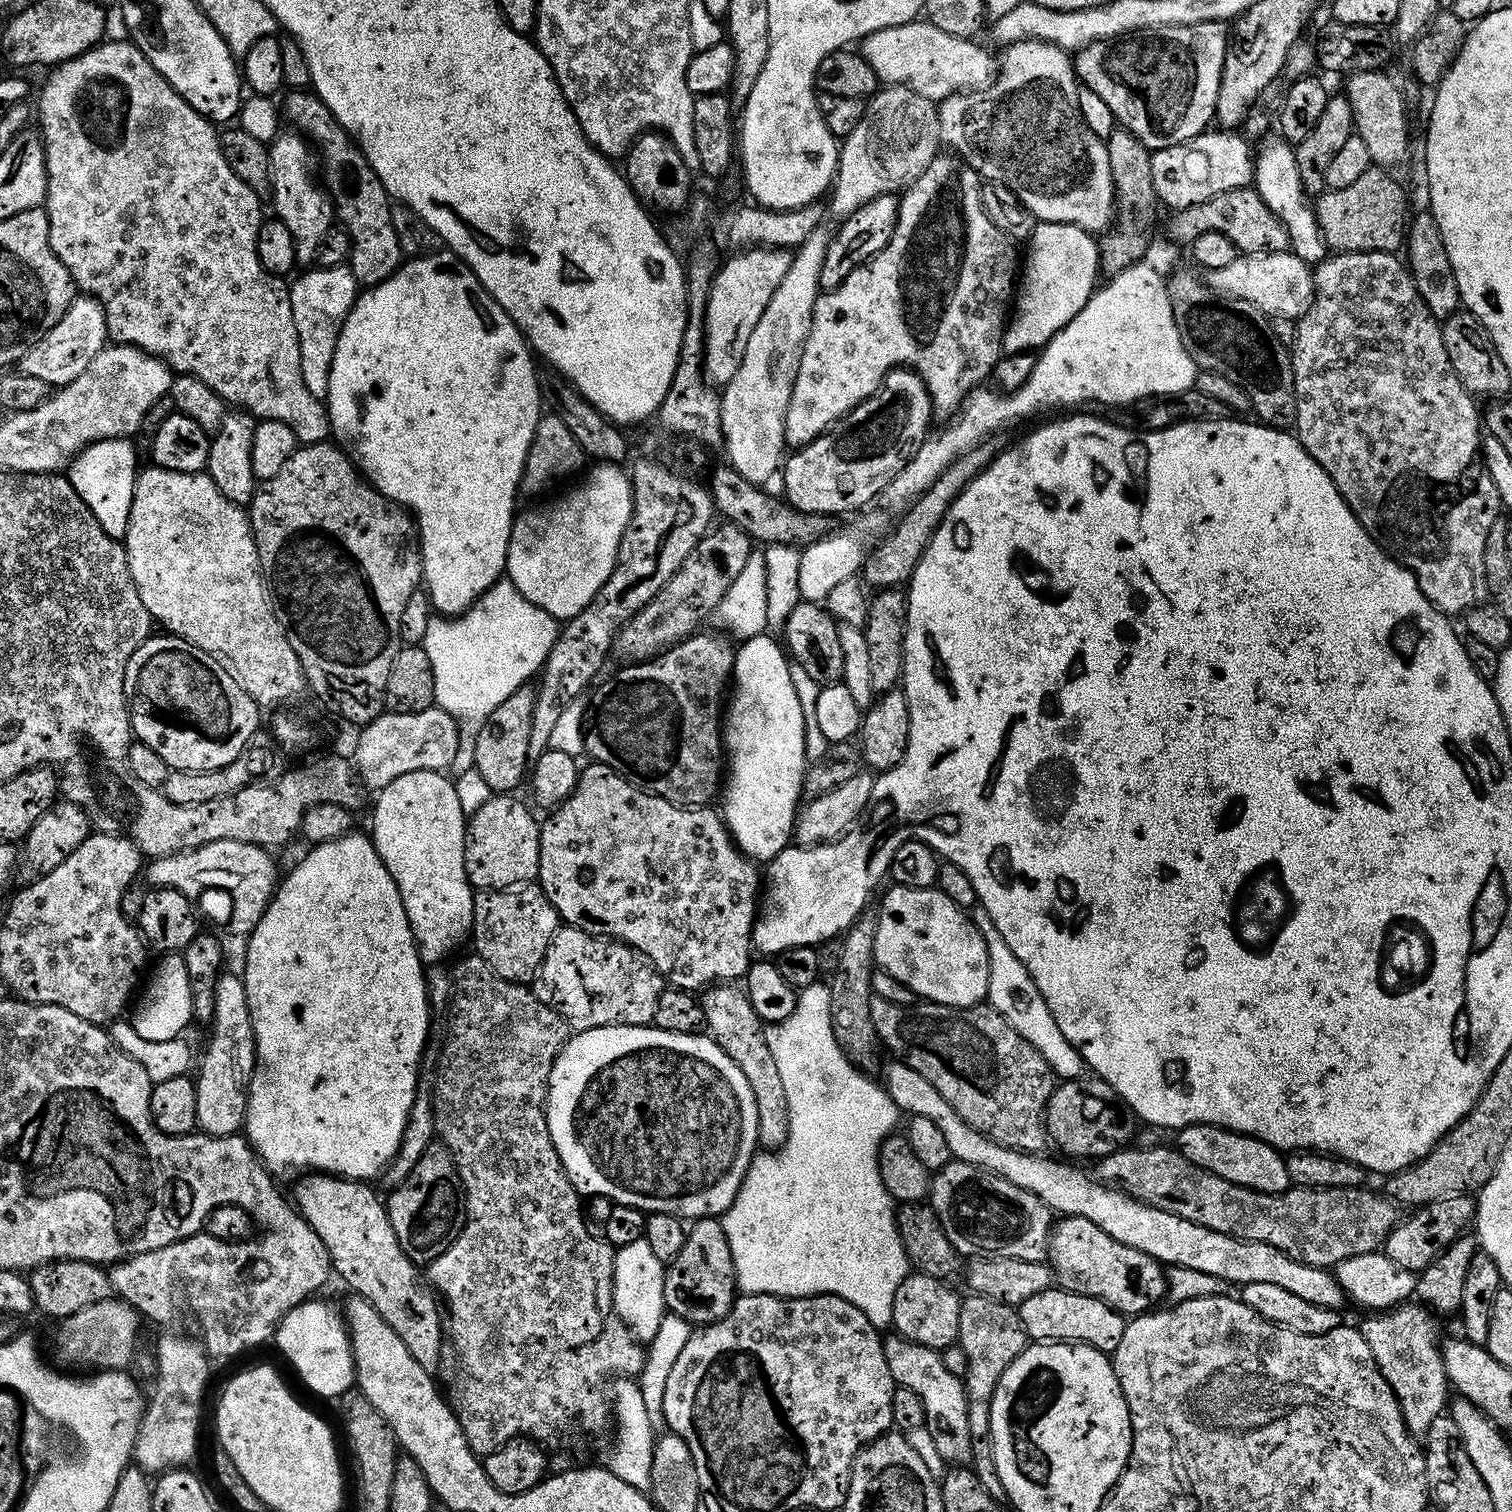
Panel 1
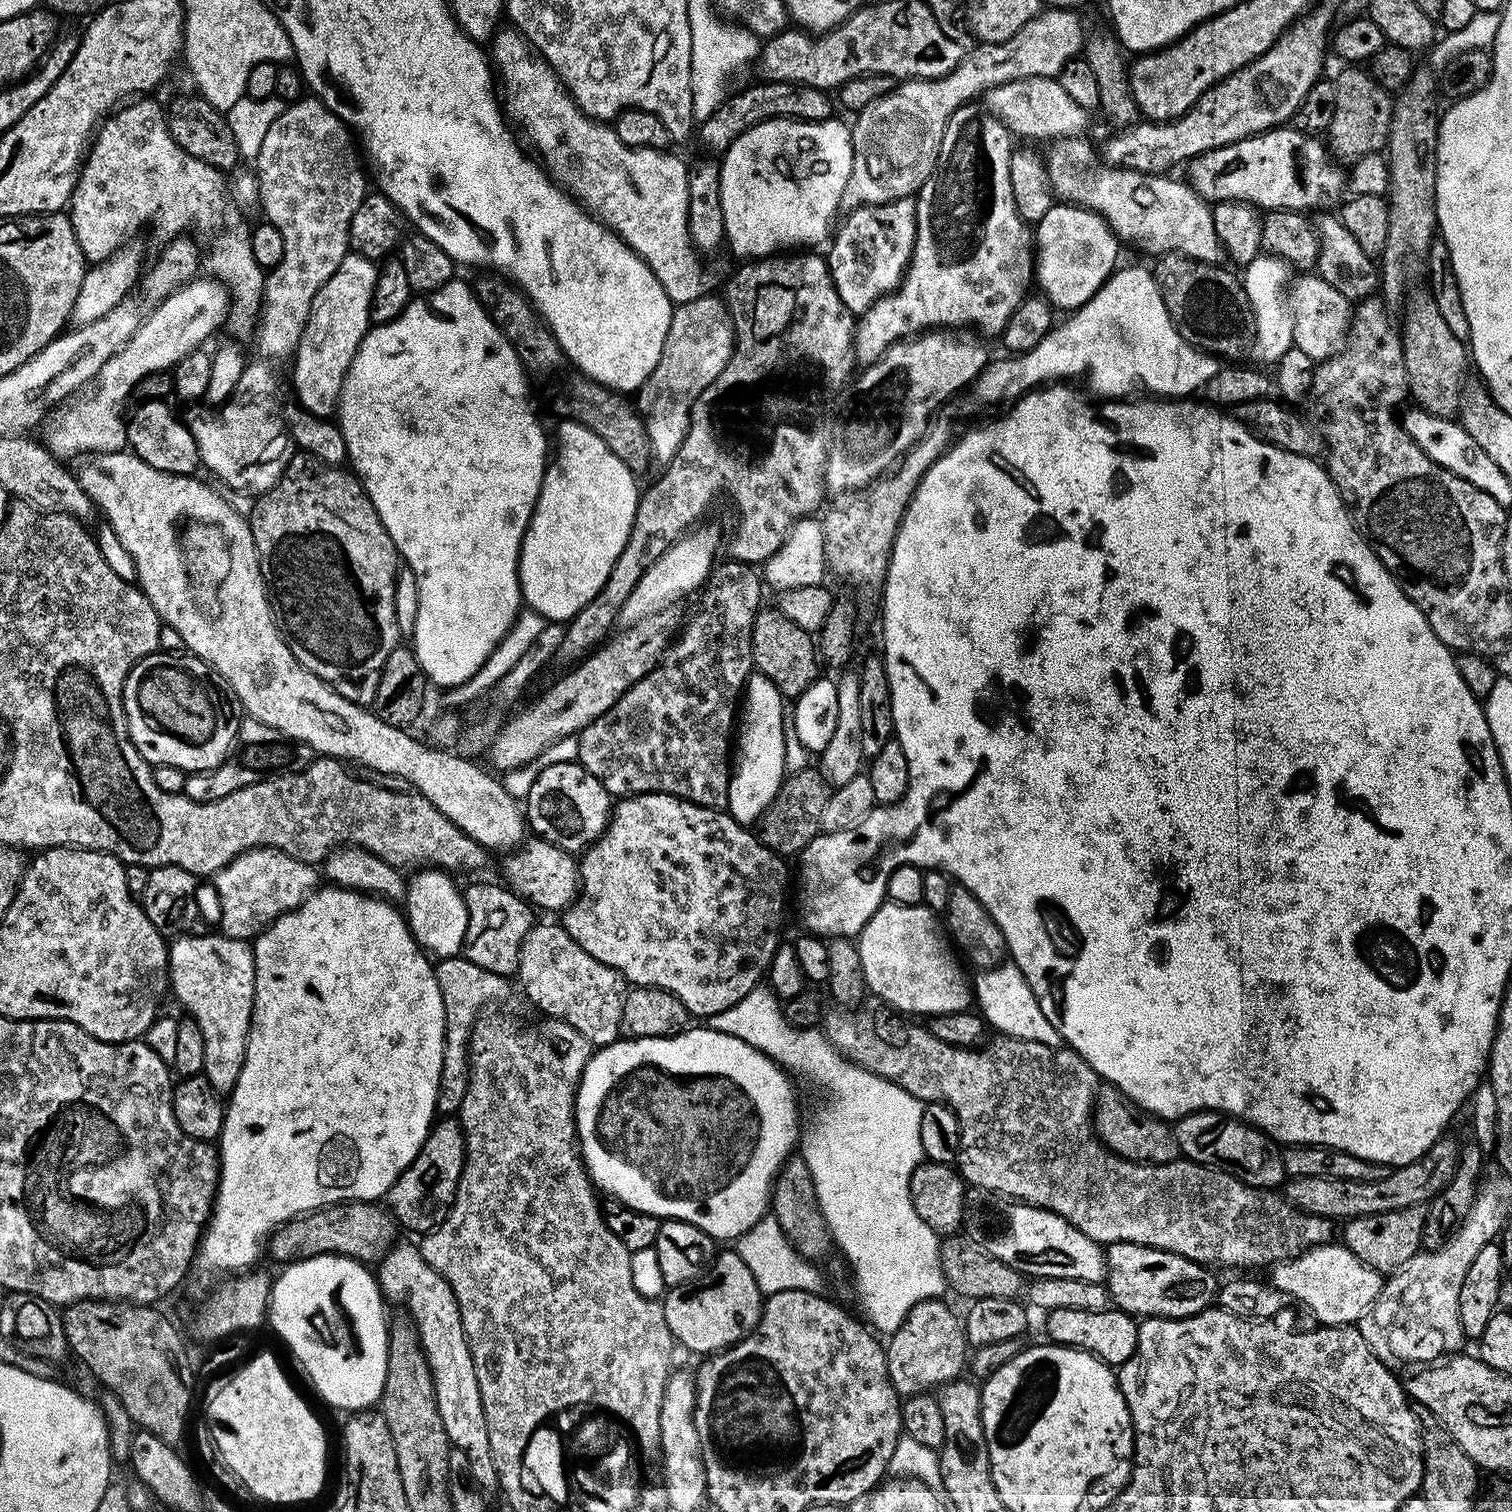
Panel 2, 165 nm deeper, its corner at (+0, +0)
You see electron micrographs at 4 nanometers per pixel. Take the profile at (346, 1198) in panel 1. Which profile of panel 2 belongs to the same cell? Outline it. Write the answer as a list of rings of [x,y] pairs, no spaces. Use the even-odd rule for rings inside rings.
[[[397,1243],[379,1261],[374,1272],[376,1282],[380,1285],[380,1295],[389,1305],[401,1304],[403,1311],[412,1317],[416,1325],[416,1333],[420,1336],[420,1345],[424,1357],[428,1360],[430,1374],[434,1382],[434,1398],[438,1402],[438,1414],[442,1418],[442,1430],[446,1430],[446,1438],[451,1447],[462,1450],[466,1454],[466,1462],[470,1462],[470,1474],[481,1489],[489,1490],[497,1487],[494,1458],[491,1456],[489,1431],[486,1426],[486,1414],[482,1410],[482,1390],[478,1390],[478,1374],[474,1370],[474,1358],[470,1354],[468,1339],[462,1326],[462,1314],[458,1310],[458,1302],[454,1298],[454,1290],[450,1290],[450,1282],[438,1274],[422,1258],[419,1247],[415,1243]]]

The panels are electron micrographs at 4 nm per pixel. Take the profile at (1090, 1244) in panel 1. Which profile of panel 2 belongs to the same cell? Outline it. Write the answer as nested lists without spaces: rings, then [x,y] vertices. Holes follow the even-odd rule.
[[[1122,1242],[1106,1248],[1106,1287],[1111,1303],[1133,1318],[1181,1320],[1204,1311],[1218,1292],[1218,1280],[1197,1260],[1141,1244]]]

